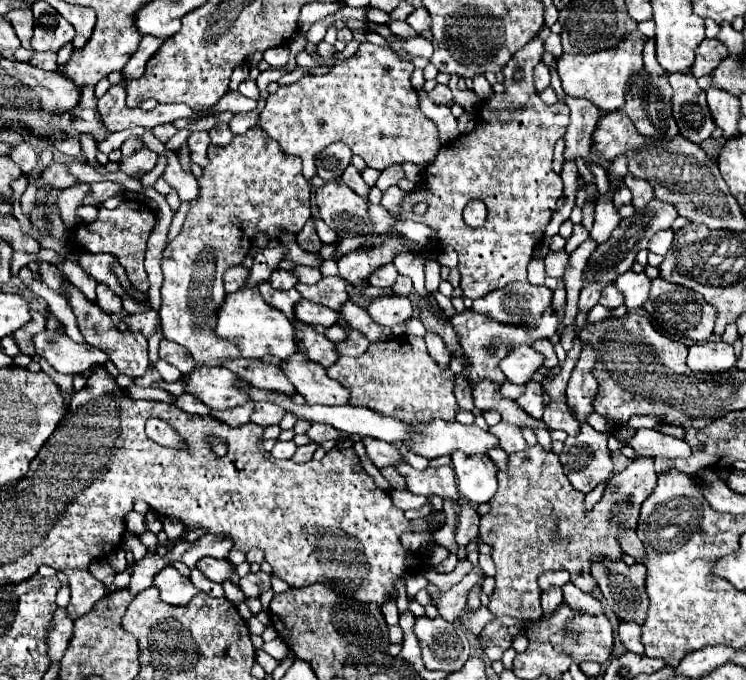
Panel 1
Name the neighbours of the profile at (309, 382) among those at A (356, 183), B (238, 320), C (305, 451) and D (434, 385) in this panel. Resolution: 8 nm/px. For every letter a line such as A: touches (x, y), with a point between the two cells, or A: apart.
A: apart
B: touches (290, 356)
C: apart
D: touches (340, 383)

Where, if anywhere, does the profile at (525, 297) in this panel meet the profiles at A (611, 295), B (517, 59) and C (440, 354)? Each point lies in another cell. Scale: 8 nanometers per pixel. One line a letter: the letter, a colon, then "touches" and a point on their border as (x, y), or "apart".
A: apart
B: touches (500, 288)
C: apart

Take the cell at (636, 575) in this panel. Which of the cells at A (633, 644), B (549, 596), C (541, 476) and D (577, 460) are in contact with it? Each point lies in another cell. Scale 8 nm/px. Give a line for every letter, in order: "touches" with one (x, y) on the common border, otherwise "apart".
A: touches (631, 622)
B: apart
C: touches (599, 561)
D: apart

